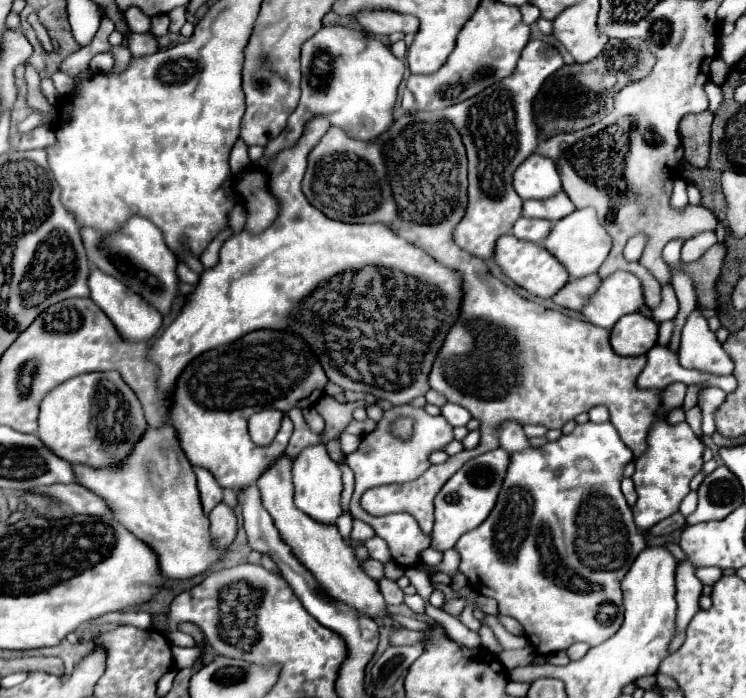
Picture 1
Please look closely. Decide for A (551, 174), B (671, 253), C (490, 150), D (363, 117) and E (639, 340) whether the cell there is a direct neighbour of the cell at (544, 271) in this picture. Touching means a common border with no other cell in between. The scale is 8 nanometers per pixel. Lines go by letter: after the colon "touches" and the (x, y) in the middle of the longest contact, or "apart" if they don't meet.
A: apart
B: apart
C: touches (497, 240)
D: apart
E: apart

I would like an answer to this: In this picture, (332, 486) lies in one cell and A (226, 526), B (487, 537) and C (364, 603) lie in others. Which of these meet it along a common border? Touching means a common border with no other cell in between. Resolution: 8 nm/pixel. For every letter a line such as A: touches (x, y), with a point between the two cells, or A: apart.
A: apart
B: apart
C: touches (300, 509)

